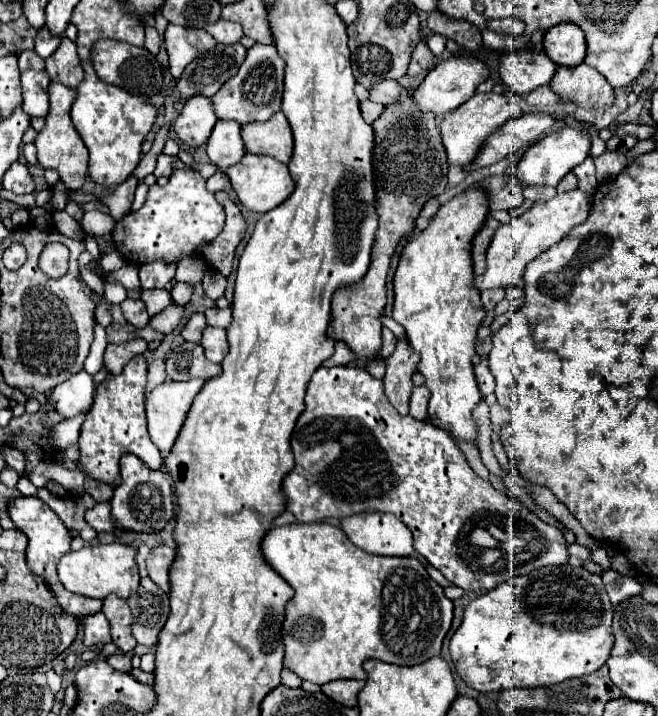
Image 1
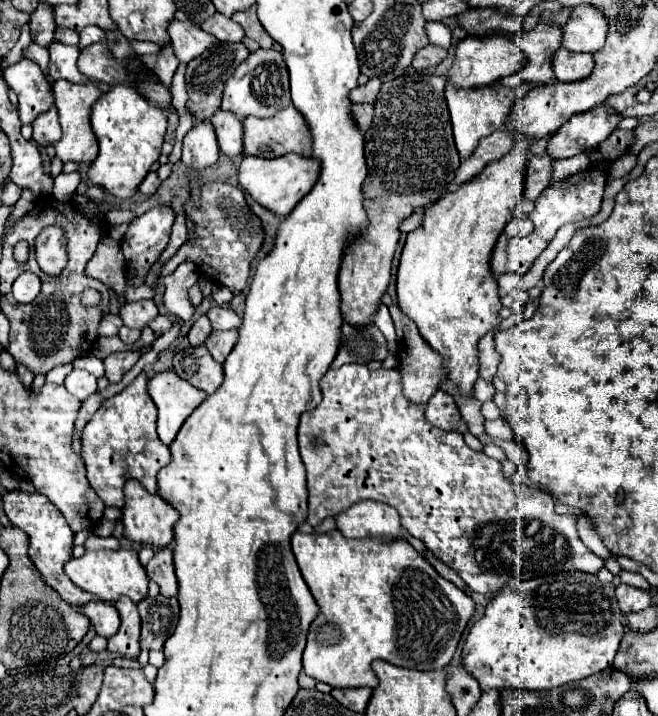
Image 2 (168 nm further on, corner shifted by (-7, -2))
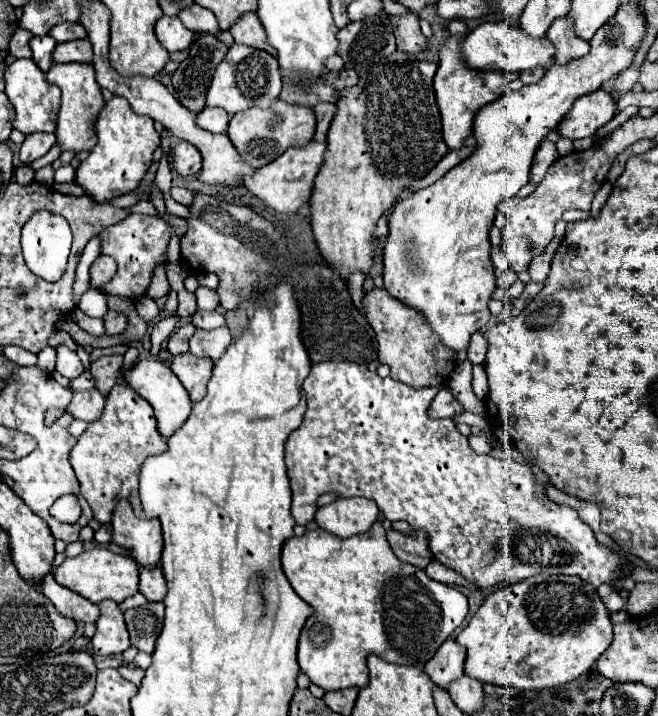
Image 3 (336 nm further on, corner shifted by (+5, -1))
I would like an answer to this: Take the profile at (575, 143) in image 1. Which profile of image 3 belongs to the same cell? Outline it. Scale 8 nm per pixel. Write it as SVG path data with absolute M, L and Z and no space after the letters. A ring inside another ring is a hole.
M596 89L580 97L568 111L564 121L558 125L560 137L582 139L592 137L602 125L606 125L616 113L616 101L604 89Z

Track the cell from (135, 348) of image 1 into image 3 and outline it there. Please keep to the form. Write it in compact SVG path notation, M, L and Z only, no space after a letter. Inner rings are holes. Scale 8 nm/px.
M110 355L110 357L100 357L90 365L90 373L96 381L96 389L106 397L110 389L118 383L122 369L122 355Z

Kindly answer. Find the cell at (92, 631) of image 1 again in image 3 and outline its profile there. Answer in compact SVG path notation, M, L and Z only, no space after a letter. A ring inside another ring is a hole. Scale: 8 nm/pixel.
M46 573L46 577L40 581L40 591L54 603L54 607L64 615L70 617L74 621L82 621L82 623L94 623L100 615L98 605L90 603L88 599L84 599L82 595L76 595L74 591L58 585L52 577L52 573Z

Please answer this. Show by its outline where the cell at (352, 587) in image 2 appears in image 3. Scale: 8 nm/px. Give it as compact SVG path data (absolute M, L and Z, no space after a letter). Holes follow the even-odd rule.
M376 521L370 531L348 539L340 539L324 529L314 529L302 537L292 537L282 547L282 567L292 589L314 609L314 614L307 619L300 634L298 663L302 673L306 673L310 681L324 691L366 687L366 657L372 653L388 663L424 667L424 663L468 615L468 599L456 587L430 579L422 569L402 563L392 553L380 521Z

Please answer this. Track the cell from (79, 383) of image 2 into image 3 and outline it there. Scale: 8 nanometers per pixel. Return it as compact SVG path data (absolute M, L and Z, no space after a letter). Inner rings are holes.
M58 345L56 347L56 371L68 379L74 379L84 371L84 365L78 359L76 351L72 351L66 345Z

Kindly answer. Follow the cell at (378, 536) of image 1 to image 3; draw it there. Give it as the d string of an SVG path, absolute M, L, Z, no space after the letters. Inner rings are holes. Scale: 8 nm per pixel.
M340 497L334 503L316 511L318 527L338 537L352 537L364 533L378 519L378 507L374 501L364 497Z

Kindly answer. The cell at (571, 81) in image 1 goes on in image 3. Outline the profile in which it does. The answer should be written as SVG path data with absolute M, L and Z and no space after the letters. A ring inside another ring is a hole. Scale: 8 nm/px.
M568 15L558 17L546 35L556 45L556 63L568 63L572 59L584 57L590 51L590 43L576 35L574 21Z

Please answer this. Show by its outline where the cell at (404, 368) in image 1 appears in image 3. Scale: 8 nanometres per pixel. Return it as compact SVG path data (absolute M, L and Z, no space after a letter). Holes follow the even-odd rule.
M374 287L364 295L364 311L366 319L376 331L376 339L380 345L378 359L392 369L392 377L412 387L432 387L440 385L450 377L456 365L456 351L444 347L440 343L438 333L432 331L430 323L418 313L414 307L394 299L386 289Z

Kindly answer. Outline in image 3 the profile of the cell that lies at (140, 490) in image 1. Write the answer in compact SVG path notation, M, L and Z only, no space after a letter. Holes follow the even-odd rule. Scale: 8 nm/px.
M120 501L112 517L112 541L130 551L140 567L156 567L162 557L162 529L156 519L138 519L128 501Z

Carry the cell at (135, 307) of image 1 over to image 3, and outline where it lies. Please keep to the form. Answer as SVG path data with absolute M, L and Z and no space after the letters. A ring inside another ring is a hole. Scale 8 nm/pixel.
M108 311L104 315L104 329L106 329L106 335L122 335L128 327L128 319L122 315L122 313L116 313L116 311Z

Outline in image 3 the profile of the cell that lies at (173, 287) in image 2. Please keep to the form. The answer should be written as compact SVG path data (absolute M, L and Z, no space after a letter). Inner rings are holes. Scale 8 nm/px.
M174 315L174 317L170 317L170 319L166 319L166 321L160 321L160 323L156 323L154 325L154 331L152 331L152 343L154 345L160 345L172 331L174 331L174 325L178 323L178 315Z

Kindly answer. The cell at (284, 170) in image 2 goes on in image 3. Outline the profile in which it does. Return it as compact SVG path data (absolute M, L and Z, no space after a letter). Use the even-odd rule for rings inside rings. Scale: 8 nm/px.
M310 141L304 147L290 147L276 161L256 169L252 177L244 177L244 185L274 211L296 213L312 197L312 183L324 161L324 151L326 151L326 143L318 143L318 141Z

